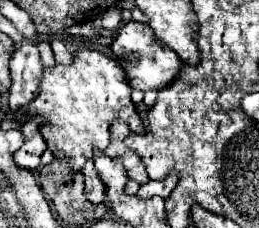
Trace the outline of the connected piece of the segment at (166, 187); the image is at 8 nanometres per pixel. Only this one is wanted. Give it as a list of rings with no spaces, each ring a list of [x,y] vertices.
[[[174,171],[174,173],[168,173],[162,181],[150,181],[146,185],[142,185],[136,195],[144,197],[144,199],[148,199],[152,195],[160,195],[160,197],[166,199],[172,193],[172,189],[176,187],[176,183],[178,183],[178,173]]]

